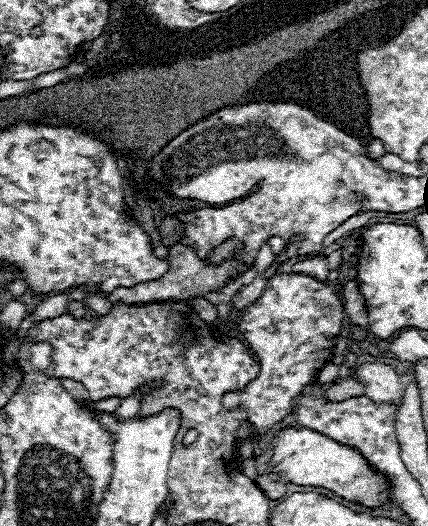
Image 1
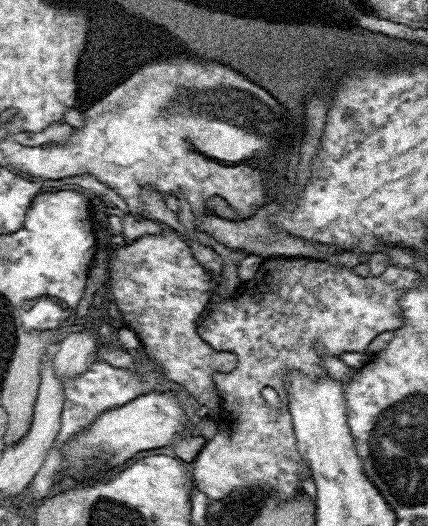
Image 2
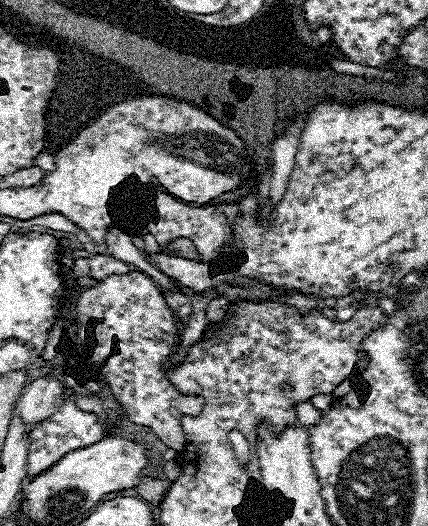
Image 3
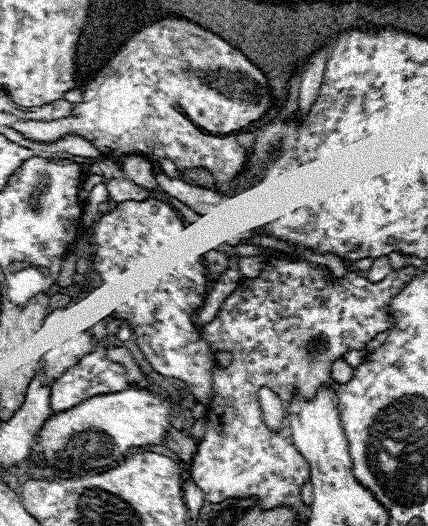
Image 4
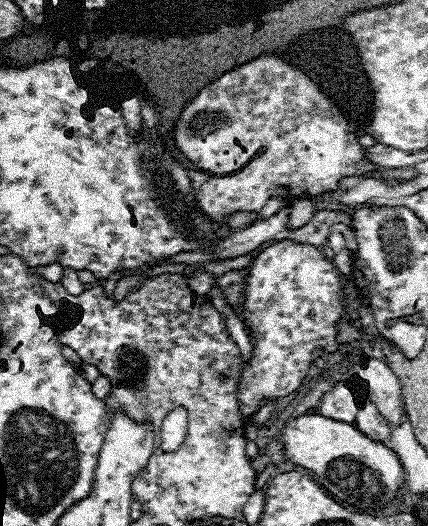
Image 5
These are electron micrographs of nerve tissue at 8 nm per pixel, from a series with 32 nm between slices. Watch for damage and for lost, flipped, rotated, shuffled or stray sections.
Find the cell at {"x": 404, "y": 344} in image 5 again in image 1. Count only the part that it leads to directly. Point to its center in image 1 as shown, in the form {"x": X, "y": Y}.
{"x": 408, "y": 349}

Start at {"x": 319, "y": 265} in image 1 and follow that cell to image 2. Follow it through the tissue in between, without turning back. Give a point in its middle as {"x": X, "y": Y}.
{"x": 135, "y": 227}

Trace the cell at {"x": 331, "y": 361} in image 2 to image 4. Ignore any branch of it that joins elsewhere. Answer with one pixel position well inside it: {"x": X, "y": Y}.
{"x": 341, "y": 373}

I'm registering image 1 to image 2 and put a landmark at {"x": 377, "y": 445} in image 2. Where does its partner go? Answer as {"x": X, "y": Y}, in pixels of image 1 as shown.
{"x": 85, "y": 492}

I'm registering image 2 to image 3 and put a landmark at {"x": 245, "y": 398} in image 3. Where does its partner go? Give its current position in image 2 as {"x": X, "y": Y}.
{"x": 278, "y": 355}

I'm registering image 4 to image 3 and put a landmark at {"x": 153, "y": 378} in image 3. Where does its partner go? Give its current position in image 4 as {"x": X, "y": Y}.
{"x": 182, "y": 329}

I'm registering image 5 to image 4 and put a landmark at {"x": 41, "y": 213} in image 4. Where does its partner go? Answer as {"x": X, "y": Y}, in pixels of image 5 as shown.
{"x": 392, "y": 266}

